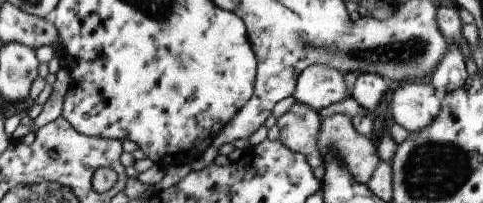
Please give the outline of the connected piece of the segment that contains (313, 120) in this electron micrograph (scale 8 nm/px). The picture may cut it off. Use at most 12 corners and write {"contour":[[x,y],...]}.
{"contour":[[295,103],[277,119],[280,141],[293,152],[317,155],[322,119]]}

